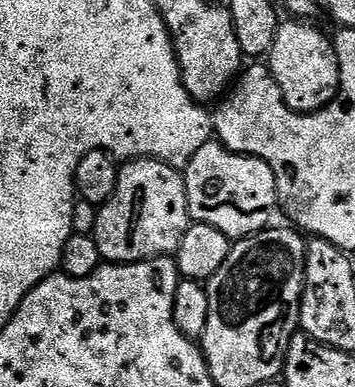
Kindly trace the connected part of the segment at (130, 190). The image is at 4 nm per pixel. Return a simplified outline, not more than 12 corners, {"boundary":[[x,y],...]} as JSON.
{"boundary":[[124,161],[93,237],[107,264],[174,255],[184,175]]}

